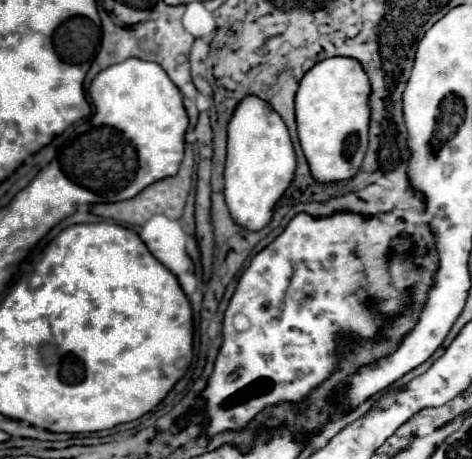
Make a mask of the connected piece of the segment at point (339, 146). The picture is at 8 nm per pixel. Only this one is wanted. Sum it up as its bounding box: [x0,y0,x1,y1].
[295,57,369,183]

